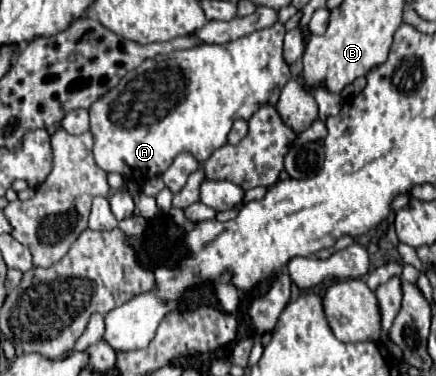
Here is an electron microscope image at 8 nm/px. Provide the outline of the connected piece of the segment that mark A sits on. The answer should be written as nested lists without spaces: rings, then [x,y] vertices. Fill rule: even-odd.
[[[281,22],[271,28],[257,30],[229,44],[197,44],[187,50],[175,50],[167,56],[145,60],[139,68],[127,72],[121,82],[105,96],[95,100],[89,108],[89,130],[95,138],[95,162],[105,172],[117,172],[125,180],[143,182],[147,176],[161,176],[177,154],[191,154],[201,166],[205,160],[227,142],[227,134],[235,120],[247,120],[259,106],[275,104],[291,68],[283,60],[283,34]]]

